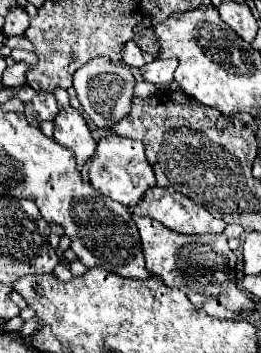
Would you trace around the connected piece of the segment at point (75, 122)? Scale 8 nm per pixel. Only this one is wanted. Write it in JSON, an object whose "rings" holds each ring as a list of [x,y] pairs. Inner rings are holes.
{"rings":[[[67,106],[65,110],[59,110],[55,120],[55,132],[53,132],[53,138],[55,142],[59,142],[61,146],[69,148],[75,152],[75,158],[77,158],[77,166],[83,168],[85,160],[95,152],[97,144],[87,128],[87,122],[83,120],[83,116]]]}

